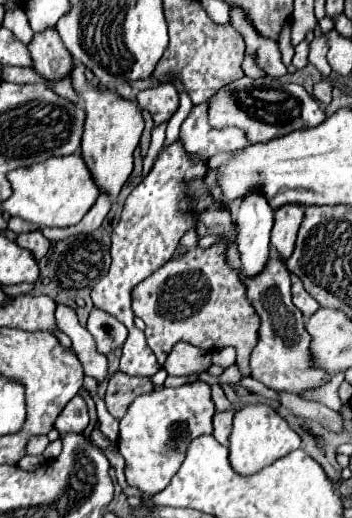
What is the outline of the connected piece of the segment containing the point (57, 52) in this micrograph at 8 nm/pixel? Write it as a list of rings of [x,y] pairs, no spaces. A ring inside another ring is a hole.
[[[47,27],[33,35],[31,43],[27,45],[33,57],[33,67],[47,79],[67,77],[73,67],[73,57],[65,51],[57,27]]]

